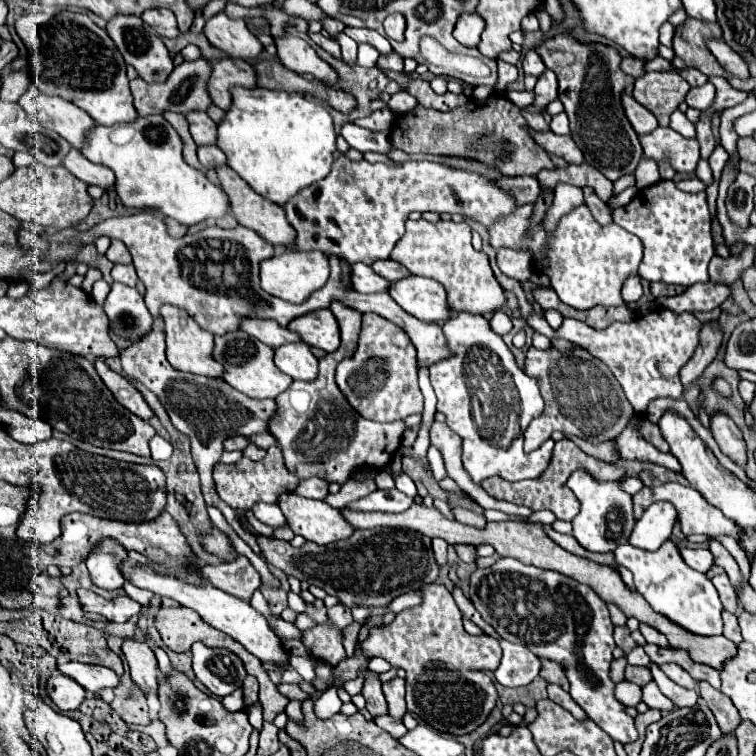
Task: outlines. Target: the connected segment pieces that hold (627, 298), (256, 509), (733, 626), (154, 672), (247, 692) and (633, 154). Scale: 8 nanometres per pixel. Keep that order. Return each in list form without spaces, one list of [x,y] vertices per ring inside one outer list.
[[[630,275],[624,285],[622,285],[622,299],[624,303],[636,303],[642,297],[642,285],[640,285],[640,277],[638,275]]]
[[[256,503],[252,507],[252,513],[256,515],[256,519],[260,519],[262,523],[266,523],[270,527],[280,527],[280,523],[286,523],[282,509],[276,505],[270,505],[270,503]]]
[[[722,611],[722,619],[724,619],[724,637],[734,641],[734,643],[740,643],[742,635],[740,635],[740,627],[738,627],[736,615],[732,615],[728,611]]]
[[[126,639],[122,645],[122,653],[128,661],[132,681],[138,685],[142,693],[156,693],[158,691],[158,663],[154,651],[140,641]]]
[[[248,675],[248,677],[244,679],[242,691],[244,691],[244,707],[242,707],[242,711],[246,711],[248,707],[252,707],[252,705],[258,703],[258,683],[256,683],[256,679],[252,679],[252,677]]]
[[[570,35],[552,37],[540,43],[534,51],[558,77],[558,97],[564,103],[564,111],[570,119],[570,135],[584,153],[586,163],[602,171],[610,181],[634,173],[642,159],[642,147],[620,103],[622,89],[634,83],[634,79],[622,73],[618,51],[598,43],[584,47]]]

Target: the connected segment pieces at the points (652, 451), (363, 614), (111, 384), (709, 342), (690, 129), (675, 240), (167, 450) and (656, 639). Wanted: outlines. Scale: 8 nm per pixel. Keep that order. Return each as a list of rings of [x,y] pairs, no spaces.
[[[628,425],[624,433],[618,435],[614,441],[620,459],[638,459],[638,461],[650,461],[662,467],[668,467],[676,473],[680,473],[680,467],[676,463],[674,455],[662,455],[656,447],[652,447],[640,433],[636,425]]]
[[[354,607],[354,609],[352,609],[352,617],[354,617],[356,621],[360,621],[360,625],[364,625],[364,619],[366,619],[368,615],[384,615],[384,611],[382,611],[382,609],[366,609],[366,607]]]
[[[96,359],[94,367],[98,371],[98,375],[104,379],[104,385],[112,391],[112,395],[116,395],[116,399],[134,415],[142,417],[142,419],[150,419],[154,415],[154,411],[148,407],[148,403],[144,401],[144,397],[140,395],[140,391],[120,373],[112,371],[104,359]]]
[[[718,321],[702,325],[702,329],[700,329],[700,343],[696,347],[696,353],[686,363],[686,367],[680,371],[684,385],[696,381],[702,375],[702,371],[714,361],[720,343],[722,343],[722,329],[720,329]]]
[[[678,109],[670,115],[670,127],[672,127],[676,133],[682,133],[684,137],[694,137],[694,135],[696,135],[694,123],[690,123],[690,121],[686,119],[686,115],[684,115],[682,111],[678,111]]]
[[[658,181],[638,191],[628,205],[614,209],[614,223],[642,241],[644,257],[638,267],[642,279],[684,287],[708,283],[708,263],[714,257],[714,247],[706,193],[684,193],[674,181]]]
[[[154,435],[150,439],[150,451],[152,451],[152,459],[168,459],[172,455],[172,445],[160,435]]]
[[[640,625],[640,631],[642,631],[642,635],[646,637],[648,643],[654,643],[654,645],[660,645],[660,647],[670,647],[668,639],[664,639],[664,635],[660,635],[660,631],[656,631],[648,625]]]

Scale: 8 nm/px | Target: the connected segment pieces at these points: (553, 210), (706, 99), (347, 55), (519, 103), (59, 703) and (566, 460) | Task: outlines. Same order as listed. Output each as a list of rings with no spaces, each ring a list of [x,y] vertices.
[[[560,183],[560,187],[556,187],[556,193],[554,193],[554,203],[546,211],[546,225],[548,225],[548,229],[552,229],[564,213],[568,213],[574,207],[582,204],[584,204],[584,195],[580,187]]]
[[[706,83],[702,87],[692,87],[686,95],[686,103],[688,103],[688,107],[704,111],[714,101],[714,93],[716,93],[716,89],[714,89],[712,83]]]
[[[340,33],[336,41],[338,41],[340,47],[342,47],[342,59],[344,59],[350,67],[354,67],[354,65],[356,65],[356,47],[358,47],[358,43],[356,43],[354,39],[350,39],[346,33]]]
[[[509,91],[507,93],[508,99],[510,99],[517,107],[524,109],[531,105],[534,101],[535,94],[533,91]]]
[[[54,673],[48,679],[46,693],[60,711],[78,709],[80,703],[84,701],[84,695],[86,695],[86,691],[80,689],[80,685],[76,685],[76,681],[64,679],[64,675],[60,675],[60,673]]]
[[[562,439],[554,445],[554,451],[552,451],[552,459],[548,463],[548,469],[536,477],[536,479],[528,479],[528,481],[516,481],[516,483],[510,483],[506,479],[500,479],[500,477],[490,477],[490,479],[484,479],[482,481],[482,487],[484,491],[494,497],[494,499],[504,499],[504,501],[510,501],[510,503],[516,503],[516,505],[526,505],[530,507],[532,511],[540,511],[540,509],[548,509],[556,515],[556,519],[562,519],[562,521],[572,521],[576,511],[580,509],[580,503],[576,503],[574,495],[572,495],[572,489],[566,485],[568,477],[572,475],[572,471],[578,471],[578,469],[586,469],[590,473],[594,473],[596,477],[600,475],[600,479],[610,479],[610,469],[606,461],[600,461],[600,459],[594,459],[590,455],[586,455],[578,445],[574,445],[572,441],[568,439]]]

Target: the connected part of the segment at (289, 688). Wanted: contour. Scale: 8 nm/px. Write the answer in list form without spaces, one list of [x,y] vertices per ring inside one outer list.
[[[282,683],[278,689],[280,689],[280,693],[286,695],[288,699],[298,699],[298,701],[310,699],[310,695],[308,695],[306,691],[302,691],[298,685],[286,685],[286,683]]]

